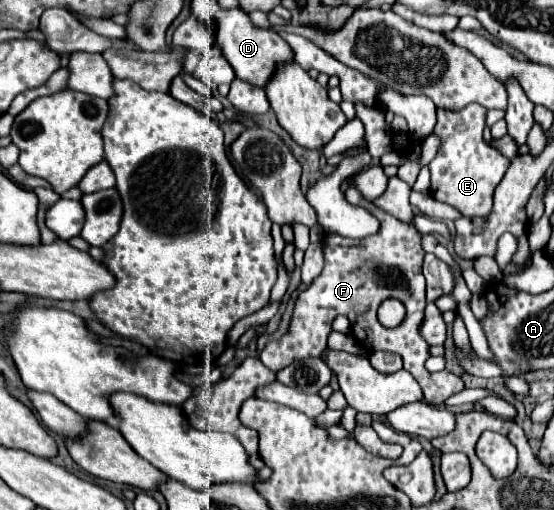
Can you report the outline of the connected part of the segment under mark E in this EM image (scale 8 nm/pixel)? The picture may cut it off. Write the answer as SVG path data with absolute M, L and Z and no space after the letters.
M471 103L461 111L437 111L437 125L433 133L439 137L441 145L435 159L429 163L431 195L437 201L455 207L465 217L489 215L493 207L493 191L509 167L509 159L483 139L486 113L487 109L477 103Z

